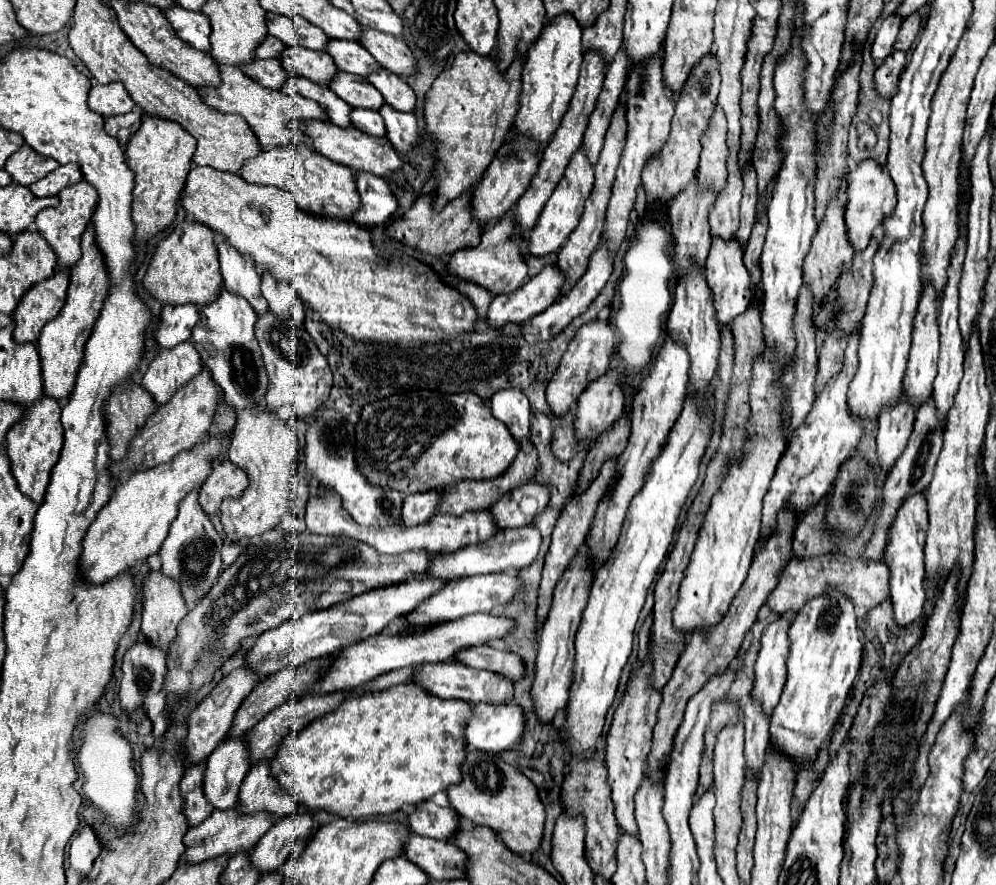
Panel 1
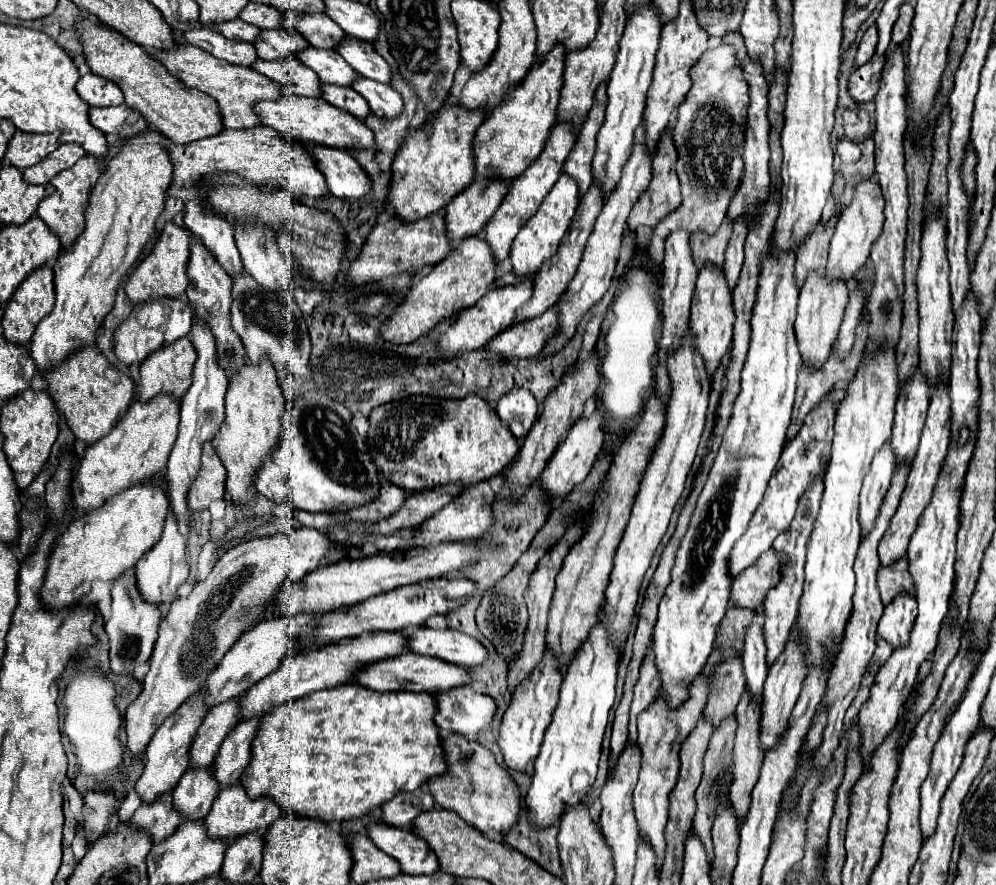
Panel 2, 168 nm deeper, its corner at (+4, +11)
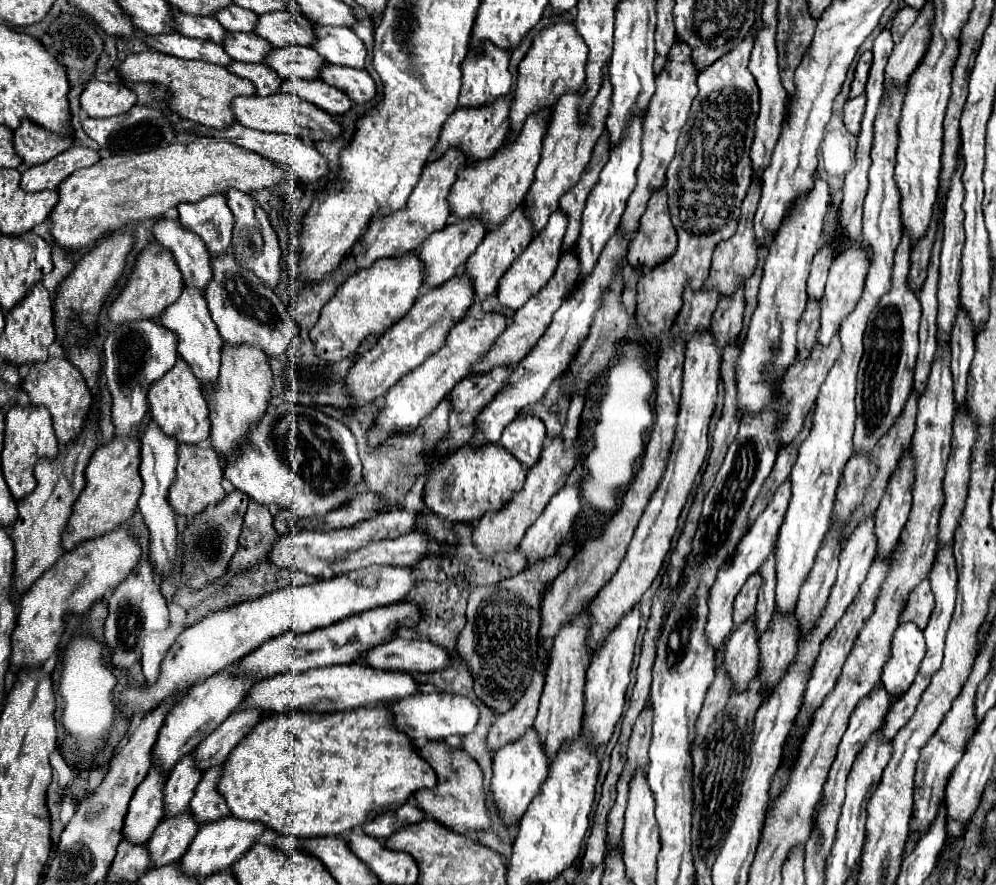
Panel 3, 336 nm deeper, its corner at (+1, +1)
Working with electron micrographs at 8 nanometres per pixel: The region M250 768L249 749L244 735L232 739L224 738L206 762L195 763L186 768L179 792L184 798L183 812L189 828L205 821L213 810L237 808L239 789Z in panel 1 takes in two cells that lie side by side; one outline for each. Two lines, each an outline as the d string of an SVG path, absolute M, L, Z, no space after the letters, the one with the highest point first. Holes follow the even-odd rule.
M246 737L224 738L206 760L202 790L213 810L237 808L239 789L249 773Z
M206 762L192 764L182 776L179 792L184 798L183 812L189 828L205 821L213 813L213 806L205 799L202 782L205 780Z

